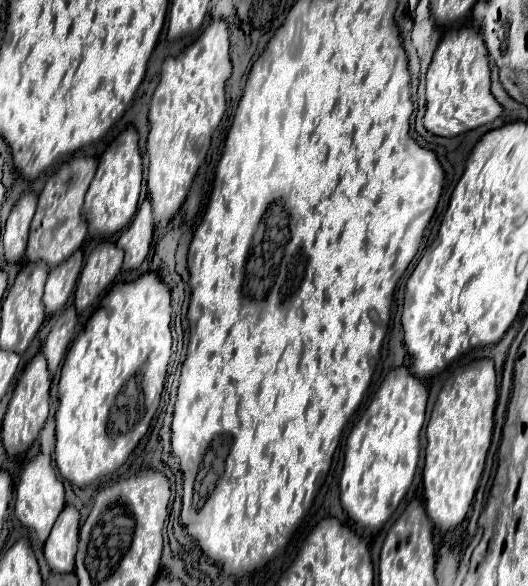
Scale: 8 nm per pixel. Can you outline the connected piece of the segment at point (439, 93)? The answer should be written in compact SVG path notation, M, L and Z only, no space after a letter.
M472 26L454 28L440 40L426 74L426 102L426 130L448 138L488 124L502 114L502 106L490 92L486 44Z

